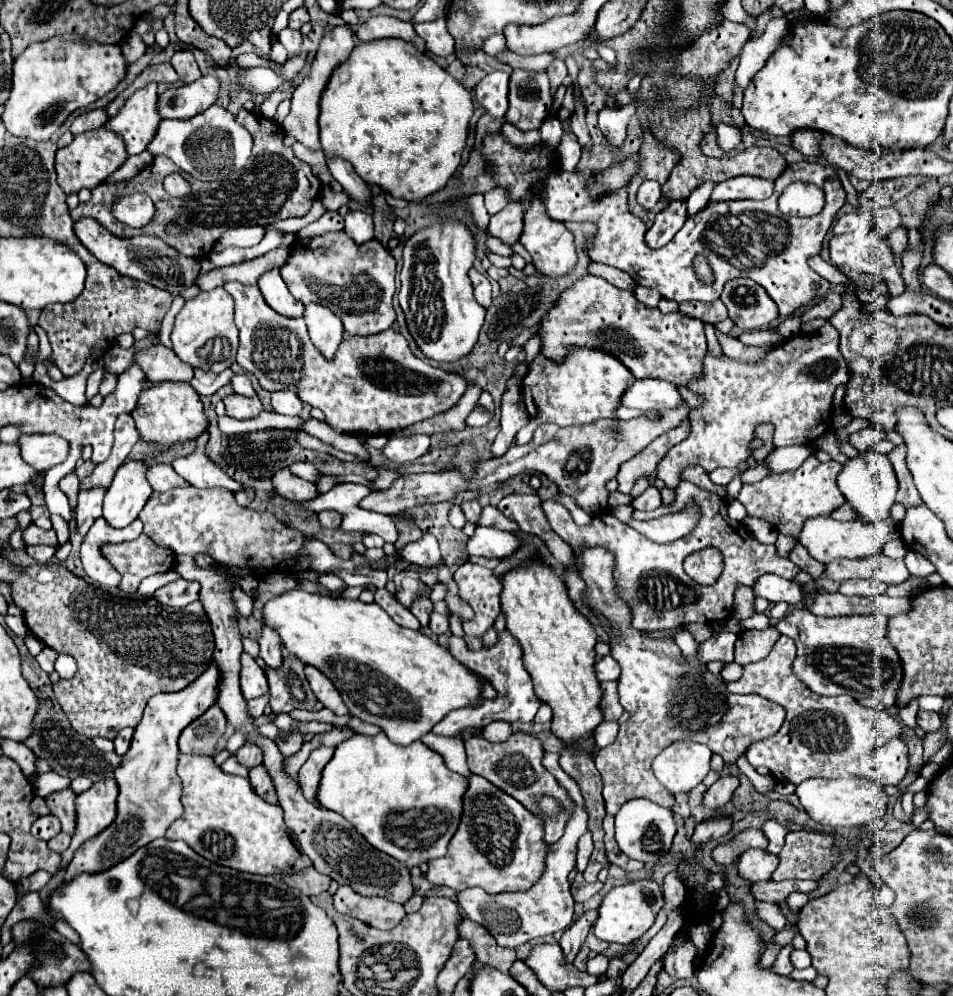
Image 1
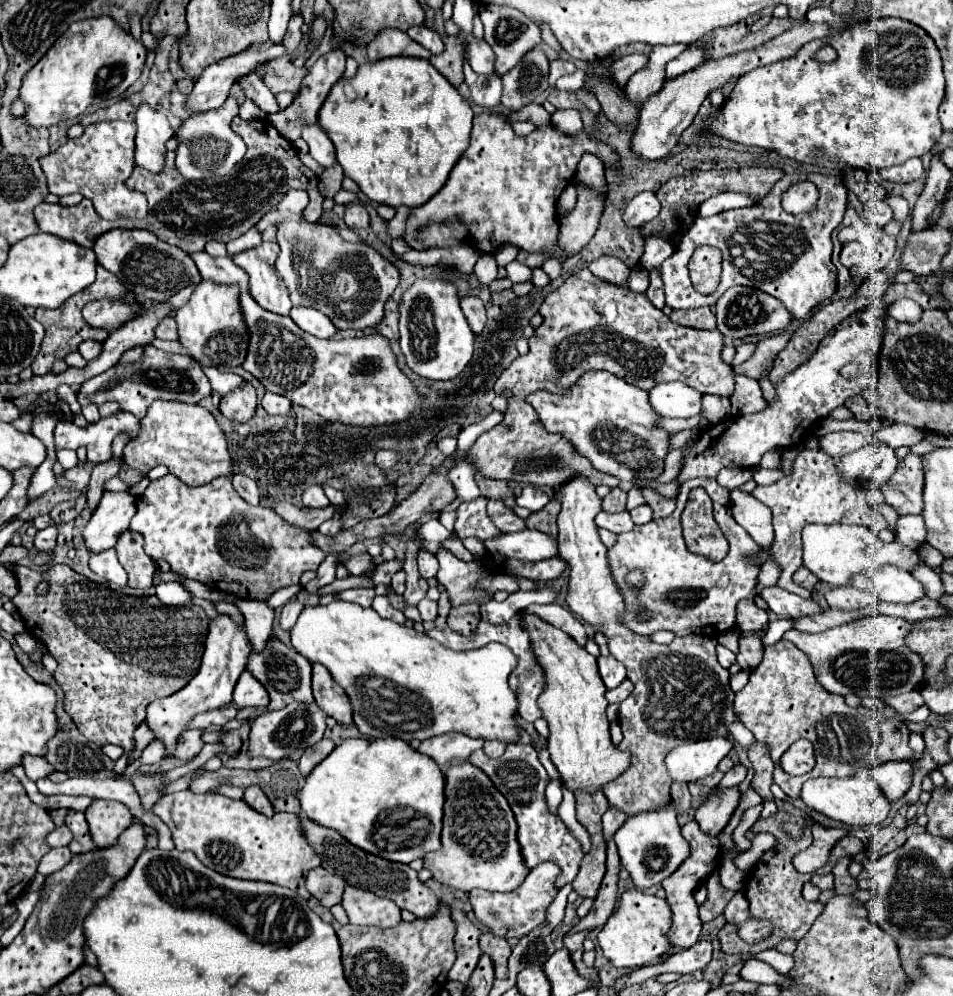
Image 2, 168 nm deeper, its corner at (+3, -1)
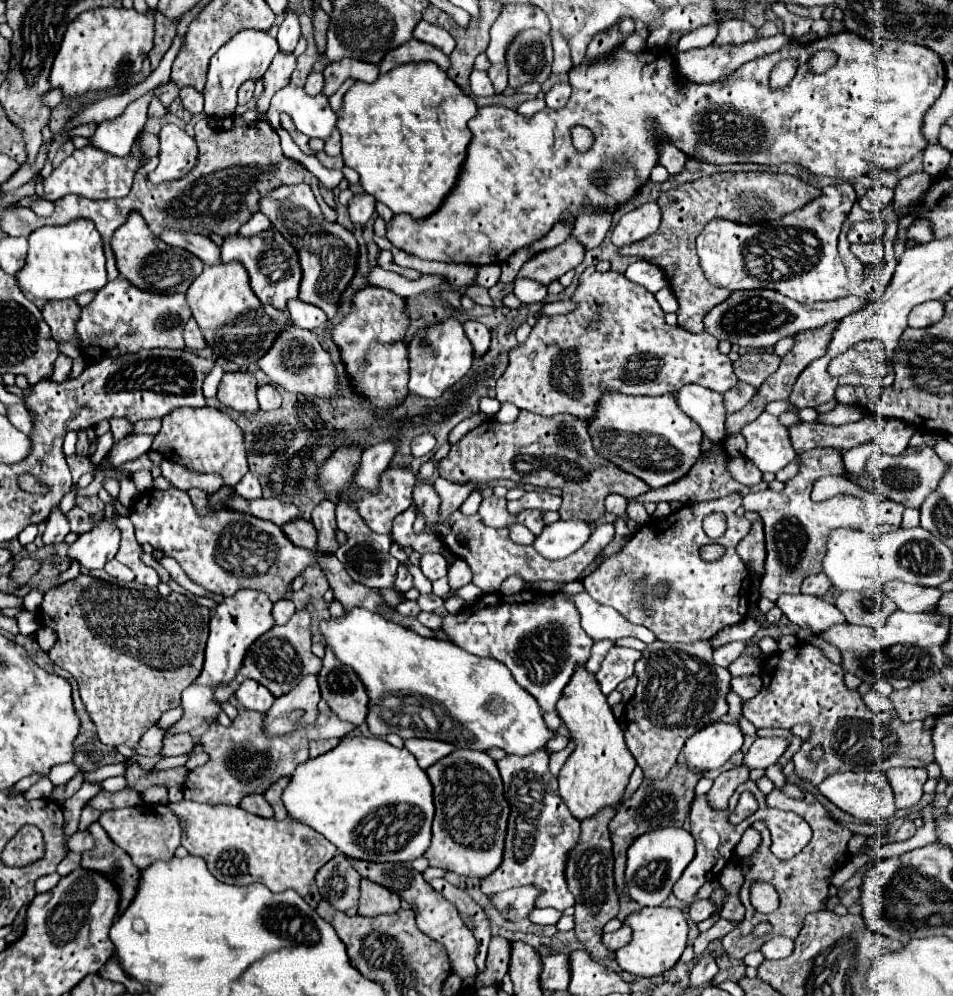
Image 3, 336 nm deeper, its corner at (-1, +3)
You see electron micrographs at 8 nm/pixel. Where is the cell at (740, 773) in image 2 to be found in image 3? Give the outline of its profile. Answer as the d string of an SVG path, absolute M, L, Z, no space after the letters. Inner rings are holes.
M766 737L756 739L750 747L750 751L744 755L744 765L748 769L766 769L778 761L778 757L788 747L786 739L780 737Z

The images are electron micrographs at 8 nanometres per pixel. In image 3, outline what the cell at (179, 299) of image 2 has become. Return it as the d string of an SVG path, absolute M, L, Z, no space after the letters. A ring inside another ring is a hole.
M118 277L116 281L106 283L106 287L96 293L92 303L82 307L76 331L82 337L80 351L90 359L100 361L106 355L120 357L124 353L136 353L152 347L184 349L182 329L188 319L190 307L184 293L156 295L130 285L124 277Z

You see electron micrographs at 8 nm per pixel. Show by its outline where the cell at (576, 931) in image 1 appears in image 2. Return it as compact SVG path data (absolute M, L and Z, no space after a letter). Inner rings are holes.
M614 839L608 841L608 859L606 859L606 875L604 881L600 885L598 897L590 909L590 913L578 921L578 925L570 931L576 933L580 929L592 929L598 925L604 925L608 921L608 917L614 911L616 899L618 899L618 873L620 873L620 857L616 851L616 843Z

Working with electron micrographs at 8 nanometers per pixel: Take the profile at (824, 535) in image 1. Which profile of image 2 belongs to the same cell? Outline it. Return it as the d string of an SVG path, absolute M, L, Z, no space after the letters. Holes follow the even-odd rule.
M806 525L802 529L804 541L804 567L808 567L820 581L830 583L832 587L852 585L852 579L860 573L880 569L882 565L894 565L902 571L912 573L914 567L924 565L920 553L902 545L900 541L884 543L868 527L862 525Z

